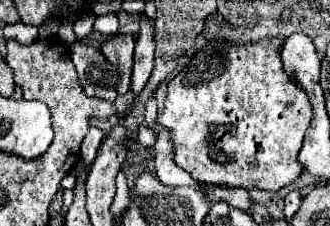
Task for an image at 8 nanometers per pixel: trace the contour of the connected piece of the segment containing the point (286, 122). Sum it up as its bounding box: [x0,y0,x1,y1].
[158,37,312,191]

